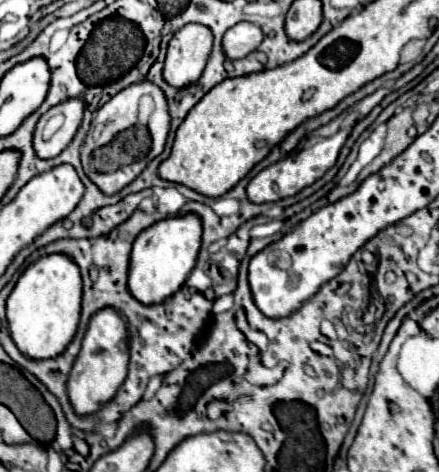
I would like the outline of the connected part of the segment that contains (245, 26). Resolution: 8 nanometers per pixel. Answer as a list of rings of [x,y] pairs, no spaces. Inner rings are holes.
[[[237,23],[223,35],[223,51],[229,59],[243,59],[253,53],[263,41],[263,33],[253,23]]]

